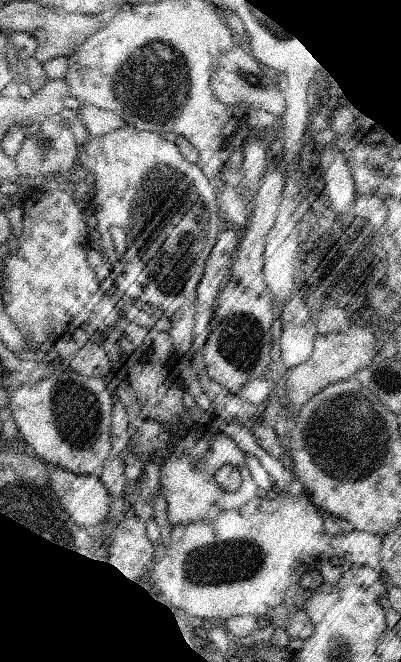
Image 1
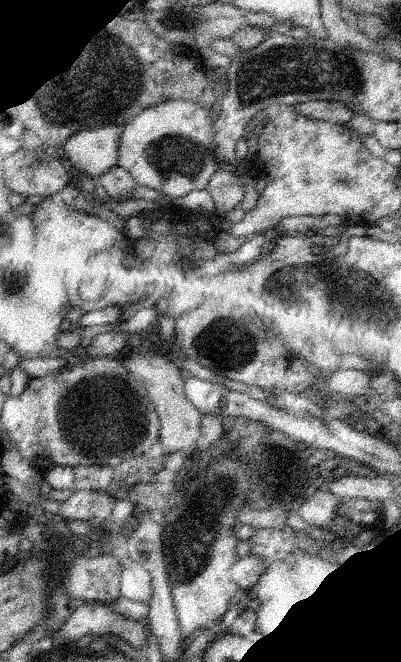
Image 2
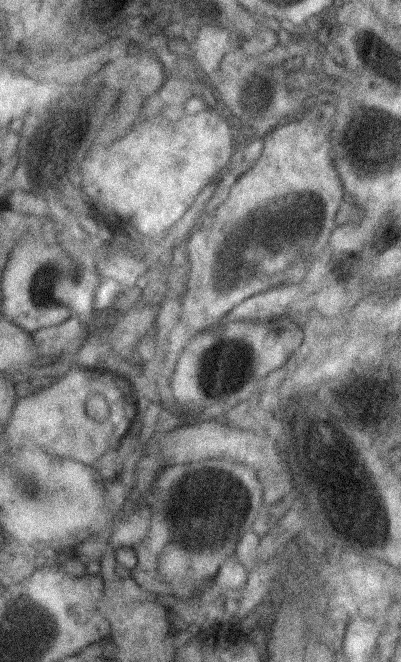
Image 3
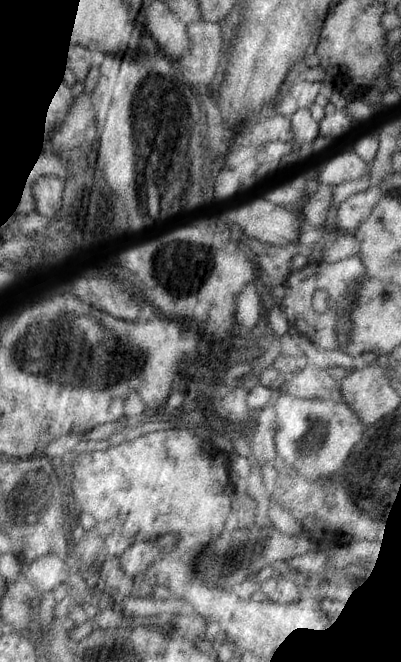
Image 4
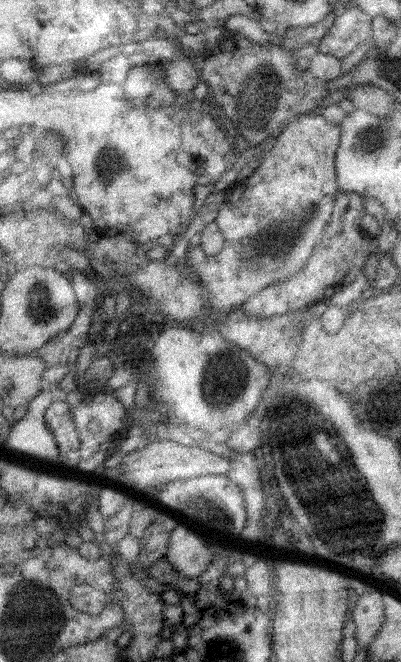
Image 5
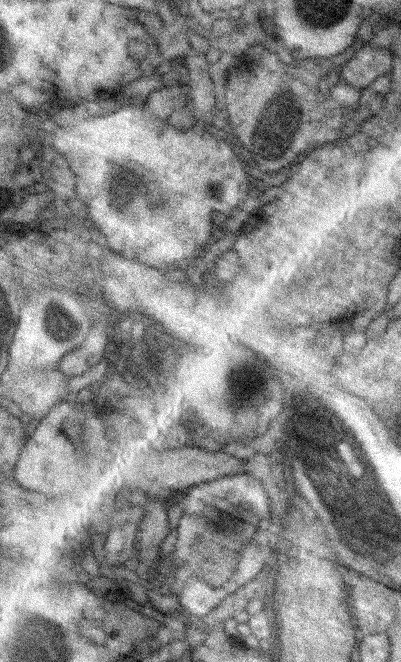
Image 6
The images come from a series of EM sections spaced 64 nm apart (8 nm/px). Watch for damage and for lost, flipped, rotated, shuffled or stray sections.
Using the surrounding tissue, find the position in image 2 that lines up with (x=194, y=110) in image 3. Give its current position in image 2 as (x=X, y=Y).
(x=395, y=162)

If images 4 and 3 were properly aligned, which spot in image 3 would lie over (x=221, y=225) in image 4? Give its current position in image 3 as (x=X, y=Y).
(x=212, y=419)

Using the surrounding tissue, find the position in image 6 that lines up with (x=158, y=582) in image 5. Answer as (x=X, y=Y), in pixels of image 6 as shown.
(x=166, y=615)

